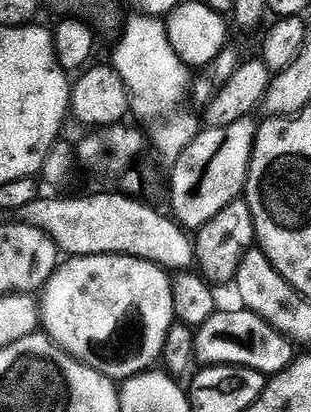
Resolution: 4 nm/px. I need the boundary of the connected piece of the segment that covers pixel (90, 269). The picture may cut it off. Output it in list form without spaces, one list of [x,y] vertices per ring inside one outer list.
[[[74,256],[65,259],[57,267],[56,272],[48,279],[38,296],[38,309],[40,311],[40,323],[43,335],[54,341],[63,352],[80,360],[86,366],[101,372],[103,376],[109,376],[114,382],[123,382],[134,378],[138,374],[149,371],[152,364],[161,359],[164,354],[164,343],[166,334],[174,323],[174,298],[172,297],[172,281],[169,273],[161,268],[159,264],[151,264],[148,260],[134,258],[133,256]]]

